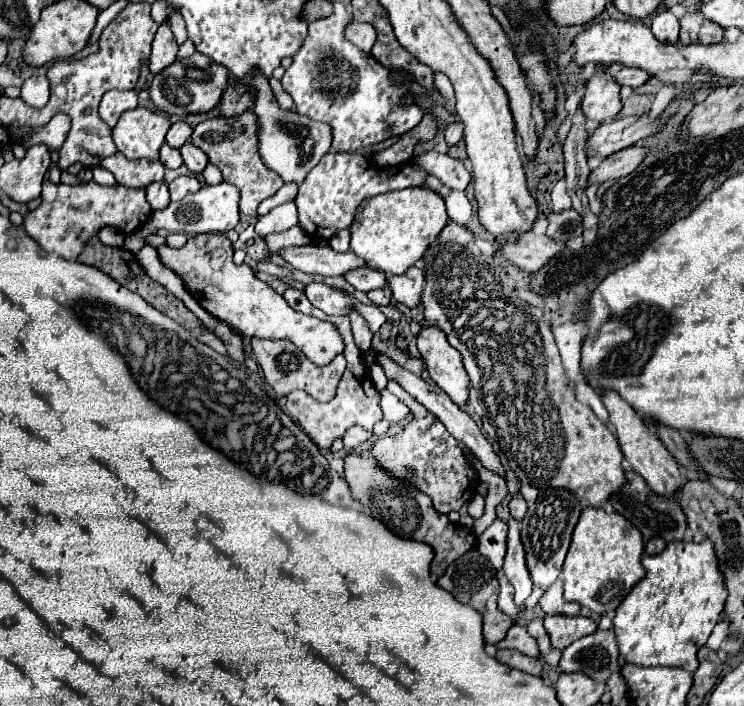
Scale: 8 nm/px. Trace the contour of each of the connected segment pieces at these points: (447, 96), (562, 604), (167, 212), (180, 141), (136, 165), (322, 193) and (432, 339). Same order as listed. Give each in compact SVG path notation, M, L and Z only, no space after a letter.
M436 72L436 84L438 84L438 90L440 90L440 94L442 94L442 100L444 100L444 108L452 114L452 116L456 116L456 98L454 98L454 88L452 88L452 84L450 84L450 80L444 76L444 74L440 74L440 72Z
M556 580L540 598L540 608L544 614L564 614L564 616L576 616L580 612L580 604L570 604L562 598L562 580Z
M220 182L216 186L204 186L200 188L200 192L194 192L192 196L186 196L180 202L170 202L164 210L152 210L150 220L138 228L136 232L126 236L124 248L132 254L140 252L142 246L146 244L146 236L152 232L158 232L160 228L170 230L170 232L194 232L194 234L204 234L204 232L228 232L238 224L238 200L240 200L240 192L234 184L228 182Z
M176 122L166 134L166 144L172 148L180 148L190 138L190 134L192 134L192 128L186 122Z
M120 152L104 158L102 166L128 188L146 188L152 182L162 182L166 170L158 160L128 160Z
M348 152L326 154L320 160L320 164L309 172L296 196L298 226L304 232L308 232L310 238L316 238L316 240L324 238L320 236L320 228L328 228L328 230L350 228L354 220L354 212L364 198L384 194L390 190L424 186L426 176L428 172L412 162L390 166L390 168L378 168L378 166L366 164L366 156L362 154L348 154Z
M436 326L422 328L418 334L418 350L426 362L430 378L452 396L458 406L464 406L468 400L468 374L462 366L462 356L452 348Z

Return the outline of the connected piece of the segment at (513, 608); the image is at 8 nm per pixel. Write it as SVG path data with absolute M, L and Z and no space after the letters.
M498 570L498 582L500 582L500 596L498 596L498 608L504 610L510 618L516 618L518 612L522 610L520 606L514 604L514 588L504 576L504 570Z

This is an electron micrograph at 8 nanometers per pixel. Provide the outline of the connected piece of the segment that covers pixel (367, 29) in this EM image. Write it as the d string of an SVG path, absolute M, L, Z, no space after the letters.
M352 22L346 28L346 38L356 44L360 50L370 52L374 42L376 42L376 30L372 28L372 24L360 24L360 22Z

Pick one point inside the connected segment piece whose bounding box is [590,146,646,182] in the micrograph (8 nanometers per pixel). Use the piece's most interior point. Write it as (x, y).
(619, 164)

